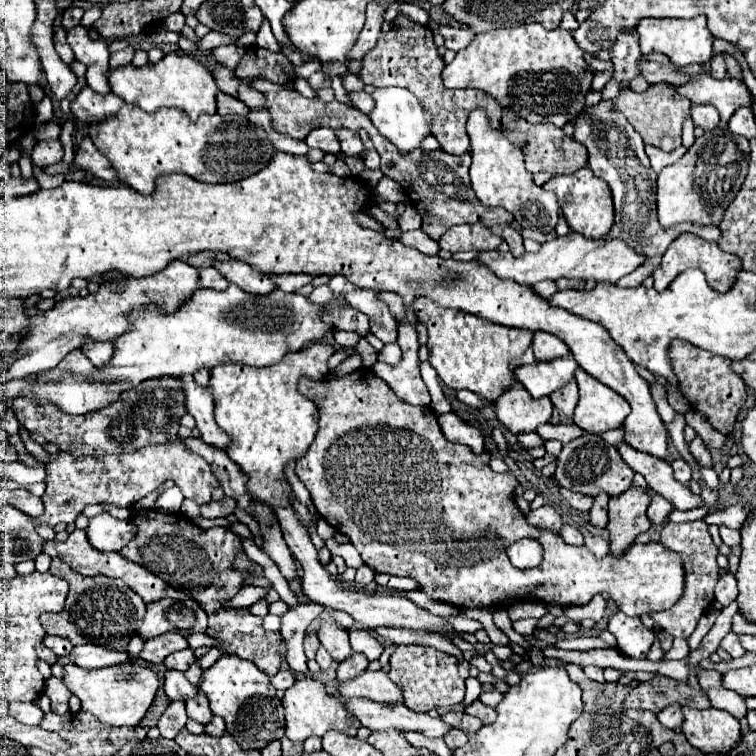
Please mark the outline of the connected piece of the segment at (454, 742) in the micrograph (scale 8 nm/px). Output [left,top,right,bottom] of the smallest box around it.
[444,727,468,751]

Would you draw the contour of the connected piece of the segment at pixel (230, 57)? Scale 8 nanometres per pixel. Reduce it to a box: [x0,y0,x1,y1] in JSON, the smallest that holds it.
[212,45,244,71]

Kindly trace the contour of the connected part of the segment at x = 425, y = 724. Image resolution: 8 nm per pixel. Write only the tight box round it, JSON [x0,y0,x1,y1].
[344,699,450,737]

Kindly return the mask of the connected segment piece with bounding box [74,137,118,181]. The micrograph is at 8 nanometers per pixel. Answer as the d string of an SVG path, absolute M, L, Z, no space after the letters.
M86 137L80 143L80 149L76 151L76 165L80 165L82 169L90 171L92 175L104 179L104 181L116 181L116 169L108 163L108 159L104 159L104 155L94 147L94 143Z

